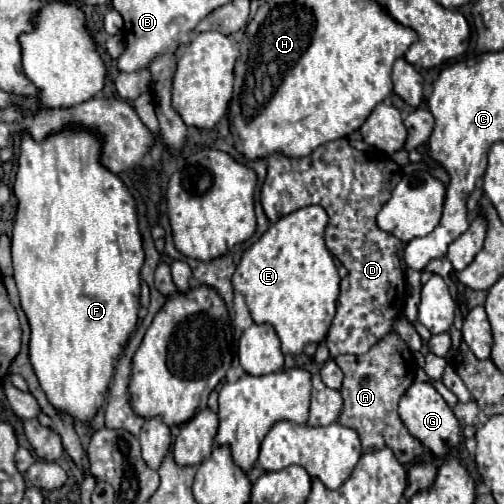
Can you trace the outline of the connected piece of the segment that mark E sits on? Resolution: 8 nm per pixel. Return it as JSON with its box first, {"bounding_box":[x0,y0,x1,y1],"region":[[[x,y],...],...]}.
{"bounding_box":[233,206,341,356],"region":[[[305,206],[283,216],[245,250],[233,274],[233,288],[245,296],[253,322],[271,324],[289,356],[299,356],[307,344],[321,342],[333,320],[341,278],[323,240],[327,222],[321,206]]]}

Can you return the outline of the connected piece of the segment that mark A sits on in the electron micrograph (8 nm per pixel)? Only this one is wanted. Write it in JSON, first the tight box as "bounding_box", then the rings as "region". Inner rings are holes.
{"bounding_box":[335,334,425,466],"region":[[[399,334],[385,336],[385,340],[381,340],[381,344],[375,344],[363,358],[337,356],[335,362],[345,374],[343,386],[339,390],[343,396],[343,412],[339,416],[339,422],[345,428],[357,430],[363,452],[375,452],[387,446],[403,466],[413,464],[417,458],[421,458],[421,454],[425,452],[423,444],[409,434],[397,414],[401,396],[415,382],[413,354],[409,346],[399,338]],[[363,366],[367,368],[363,370]]]}

